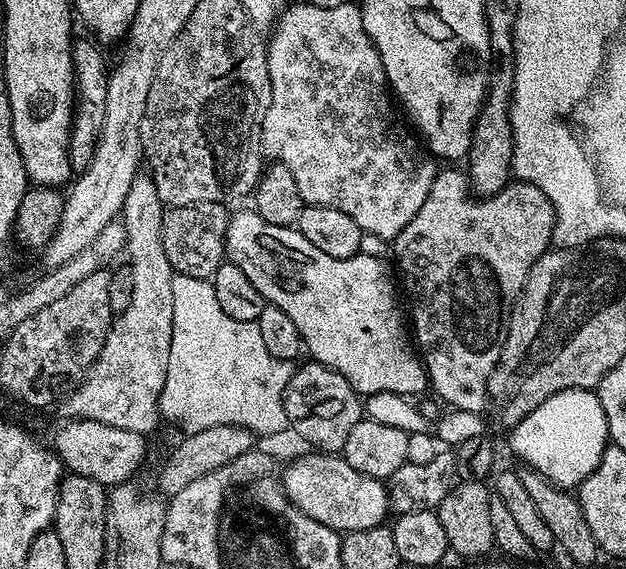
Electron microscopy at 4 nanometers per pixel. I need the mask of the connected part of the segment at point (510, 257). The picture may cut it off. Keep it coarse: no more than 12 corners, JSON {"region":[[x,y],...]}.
{"region":[[440,170],[393,240],[430,390],[483,415],[539,187]]}

